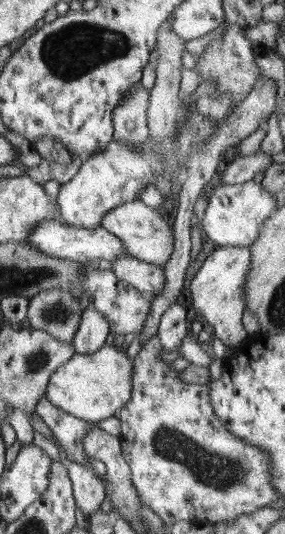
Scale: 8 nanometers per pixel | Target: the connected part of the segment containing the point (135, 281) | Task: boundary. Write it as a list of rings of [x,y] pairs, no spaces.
[[[128,254],[116,257],[112,272],[134,288],[141,290],[149,298],[154,298],[164,289],[164,270]]]

